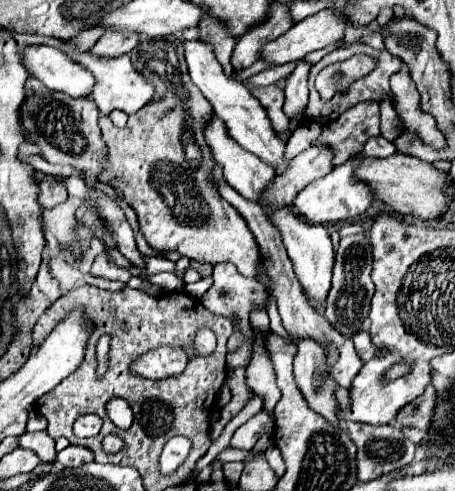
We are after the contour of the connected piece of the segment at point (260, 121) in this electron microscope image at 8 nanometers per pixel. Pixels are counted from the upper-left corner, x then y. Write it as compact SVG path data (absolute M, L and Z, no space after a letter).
M199 40L185 42L185 58L187 58L191 80L199 86L199 90L203 92L203 96L211 102L215 116L225 122L225 126L229 130L229 136L235 138L249 152L253 152L253 144L265 144L261 160L277 166L277 174L281 170L285 170L285 166L287 166L287 162L283 160L285 142L277 138L277 132L273 130L273 126L271 126L271 122L269 122L263 106L259 104L259 100L253 98L251 92L241 82L237 82L235 78L227 78L223 74L223 68L217 62L211 46L203 44Z

